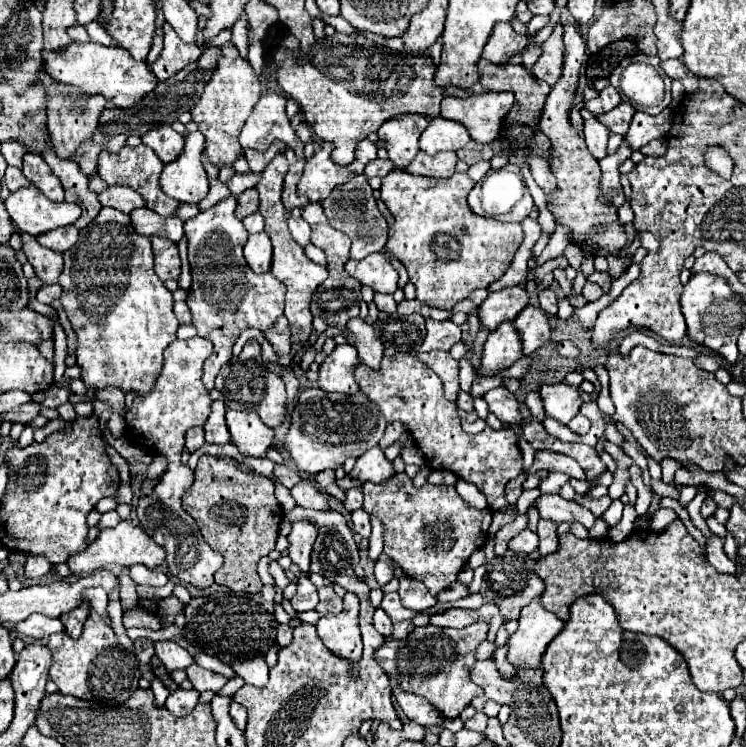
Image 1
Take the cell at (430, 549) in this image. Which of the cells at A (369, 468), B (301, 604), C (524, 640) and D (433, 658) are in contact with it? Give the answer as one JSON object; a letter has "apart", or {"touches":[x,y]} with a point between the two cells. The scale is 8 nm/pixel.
{"A":{"touches":[377,483]},"B":"apart","C":"apart","D":"apart"}

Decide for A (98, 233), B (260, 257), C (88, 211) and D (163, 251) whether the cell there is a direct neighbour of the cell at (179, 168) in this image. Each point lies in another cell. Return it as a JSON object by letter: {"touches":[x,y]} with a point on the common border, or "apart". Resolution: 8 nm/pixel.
{"A":"apart","B":"apart","C":"apart","D":"apart"}

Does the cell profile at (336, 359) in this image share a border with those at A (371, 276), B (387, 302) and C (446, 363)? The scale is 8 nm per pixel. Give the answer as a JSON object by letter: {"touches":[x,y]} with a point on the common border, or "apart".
{"A":"apart","B":"apart","C":"apart"}

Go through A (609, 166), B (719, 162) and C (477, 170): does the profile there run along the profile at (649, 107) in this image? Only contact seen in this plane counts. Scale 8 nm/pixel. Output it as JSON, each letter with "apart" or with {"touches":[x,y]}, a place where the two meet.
{"A":"apart","B":"apart","C":"apart"}

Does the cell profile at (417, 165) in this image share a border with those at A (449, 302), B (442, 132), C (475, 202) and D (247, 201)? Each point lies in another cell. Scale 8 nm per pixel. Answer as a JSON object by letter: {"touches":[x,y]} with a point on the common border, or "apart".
{"A":{"touches":[427,176]},"B":{"touches":[436,153]},"C":"apart","D":"apart"}

